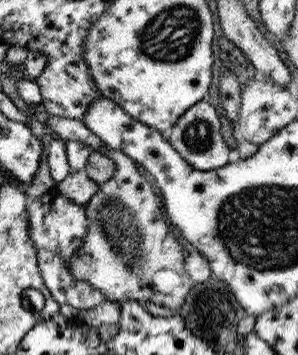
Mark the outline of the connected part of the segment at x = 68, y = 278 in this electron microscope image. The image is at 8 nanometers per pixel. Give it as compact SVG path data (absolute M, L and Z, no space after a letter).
M43 195L28 200L26 205L27 212L27 226L29 240L34 244L37 268L40 277L43 279L46 289L50 292L53 300L57 304L67 304L76 309L78 313L80 310L93 308L96 304L101 304L106 300L106 296L95 287L92 287L86 280L76 279L72 277L69 267L70 260L73 253L82 247L85 235L87 234L88 220L85 214L84 205L75 204L68 201L67 198L47 198Z

